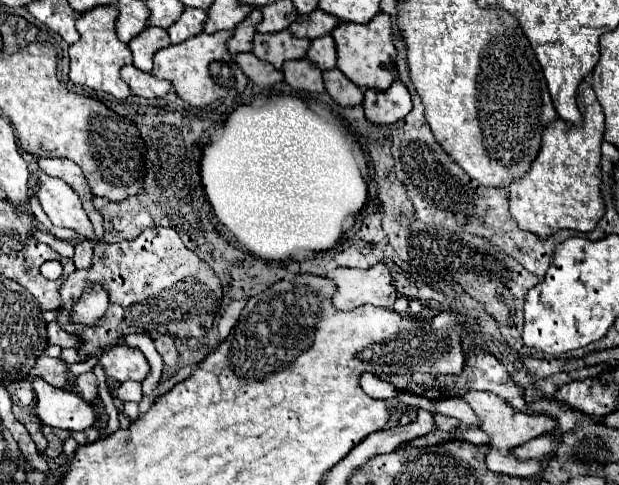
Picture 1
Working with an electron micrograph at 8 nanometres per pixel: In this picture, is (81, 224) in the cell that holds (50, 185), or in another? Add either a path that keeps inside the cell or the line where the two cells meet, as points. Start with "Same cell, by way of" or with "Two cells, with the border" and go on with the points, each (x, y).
Same cell, by way of (65, 206)

